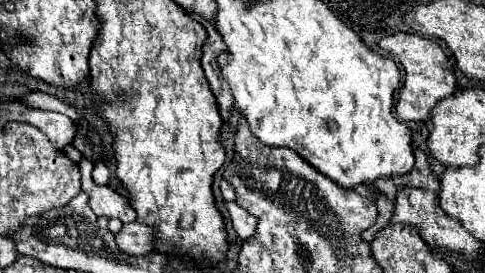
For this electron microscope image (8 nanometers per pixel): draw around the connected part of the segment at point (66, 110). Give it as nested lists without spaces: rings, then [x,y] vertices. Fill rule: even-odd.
[[[33,92],[31,96],[27,96],[27,106],[33,106],[33,108],[47,108],[47,110],[57,110],[65,116],[69,116],[73,122],[79,122],[79,114],[75,108],[63,104],[61,100],[57,100],[55,96],[49,96],[49,94],[43,94],[43,92]]]

